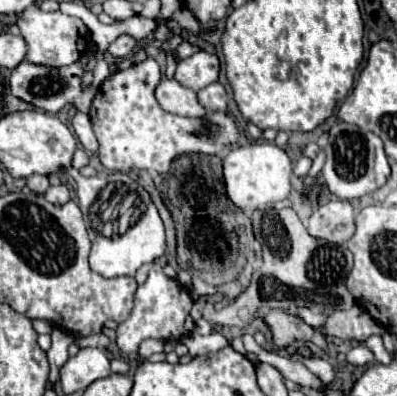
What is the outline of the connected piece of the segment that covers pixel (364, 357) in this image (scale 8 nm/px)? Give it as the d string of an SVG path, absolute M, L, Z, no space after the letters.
M356 346L356 348L352 348L352 350L348 352L348 362L350 362L352 366L366 366L366 364L374 362L374 354L372 354L370 348L366 348L366 346Z

